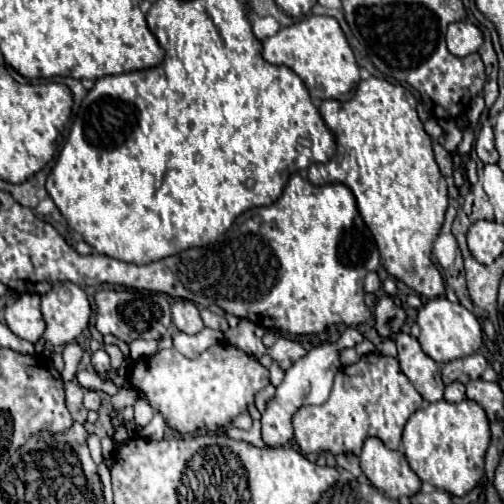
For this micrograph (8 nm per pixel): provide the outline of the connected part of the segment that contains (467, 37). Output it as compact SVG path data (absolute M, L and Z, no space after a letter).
M455 22L447 30L447 48L455 56L467 56L483 46L483 32L471 22Z

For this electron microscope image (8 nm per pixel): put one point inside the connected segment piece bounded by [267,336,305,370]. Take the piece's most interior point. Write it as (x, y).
(284, 352)

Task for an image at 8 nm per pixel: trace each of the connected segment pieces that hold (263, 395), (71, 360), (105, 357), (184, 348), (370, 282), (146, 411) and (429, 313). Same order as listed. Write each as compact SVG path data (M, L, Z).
M269 384L269 386L265 386L263 390L259 390L259 392L255 394L255 406L259 408L259 412L265 410L265 402L273 396L273 390L275 390L275 388Z
M71 343L65 347L62 353L65 366L61 372L64 382L71 381L75 377L82 355L83 351L78 343Z
M97 350L97 352L93 352L93 366L95 366L95 370L101 374L101 376L105 376L109 370L111 370L111 364L109 364L109 354L105 352L105 350Z
M203 328L199 334L189 336L189 334L181 334L177 332L173 336L173 346L183 354L183 356L199 356L201 352L205 352L209 346L213 346L213 342L223 342L223 332L219 330L209 330Z
M369 272L364 279L366 293L377 293L381 288L381 280L376 272Z
M139 394L139 398L137 398L137 402L135 402L135 422L139 424L139 426L147 426L149 422L151 422L151 418L153 418L153 408L151 408L151 404L149 404L149 400L143 396L143 394Z
M445 296L429 300L421 310L417 324L421 328L419 344L427 356L431 356L435 362L447 364L455 358L463 358L469 354L475 354L483 348L483 330L481 322L473 312L469 312L459 302L449 302Z

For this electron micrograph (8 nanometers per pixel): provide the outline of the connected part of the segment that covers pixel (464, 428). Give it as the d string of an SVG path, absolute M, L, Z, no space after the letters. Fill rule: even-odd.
M439 400L419 408L405 424L403 452L411 470L435 488L447 490L455 496L469 494L485 474L485 452L491 442L489 420L485 410L475 400L461 400L451 404Z

